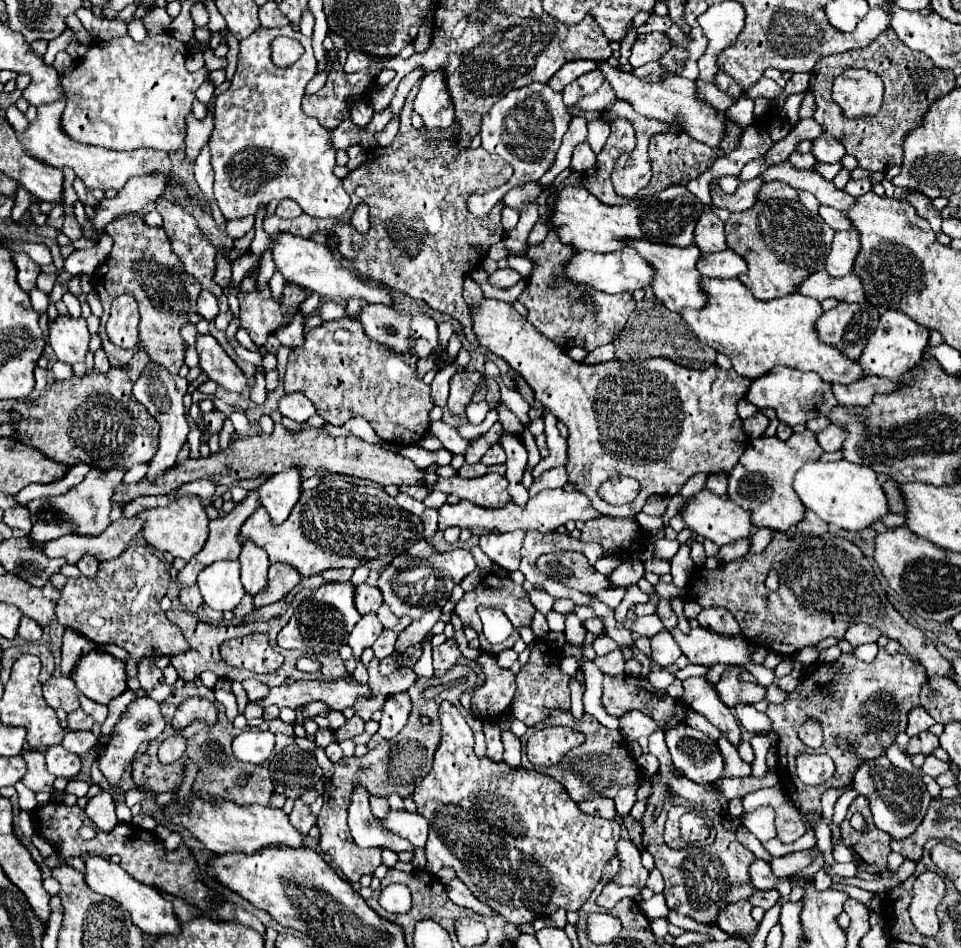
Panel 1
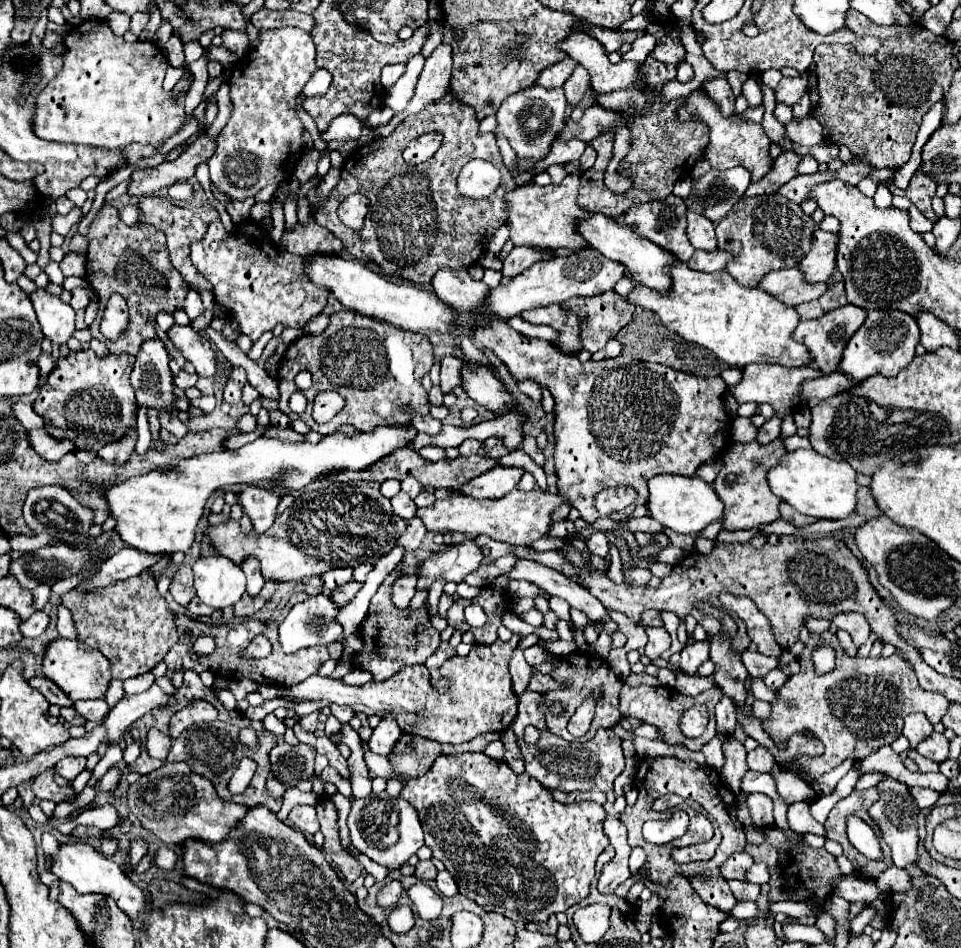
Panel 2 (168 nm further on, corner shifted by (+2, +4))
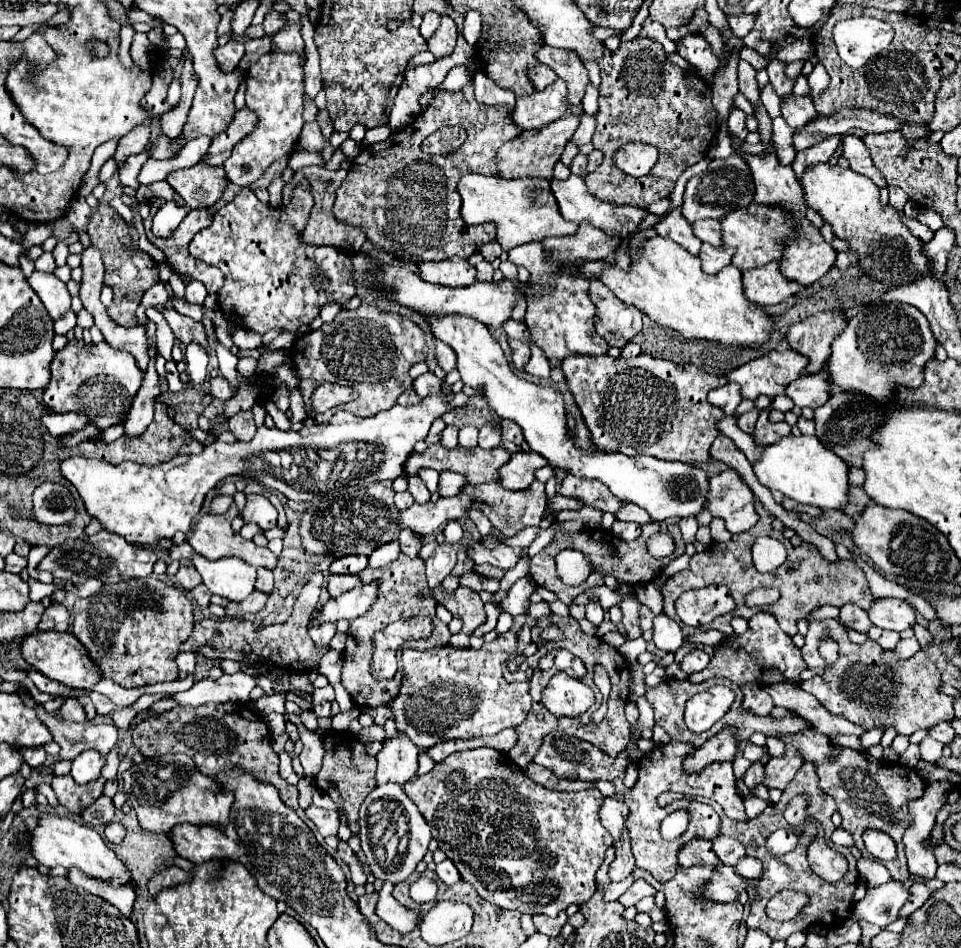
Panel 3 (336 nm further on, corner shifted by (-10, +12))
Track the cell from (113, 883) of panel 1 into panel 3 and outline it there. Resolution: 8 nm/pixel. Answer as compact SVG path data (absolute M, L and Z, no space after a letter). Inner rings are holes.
M41 816L39 826L31 832L29 848L31 848L33 856L39 860L39 864L43 864L47 868L55 868L55 866L75 868L77 866L89 878L95 878L101 882L111 882L115 886L131 882L131 872L117 858L117 854L113 852L109 842L103 840L97 830L83 826L79 822L73 822L73 820L67 820L61 816Z

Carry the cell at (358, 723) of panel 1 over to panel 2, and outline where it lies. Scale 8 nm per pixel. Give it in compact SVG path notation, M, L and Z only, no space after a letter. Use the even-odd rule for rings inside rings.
M277 742L269 756L273 776L287 788L295 786L297 780L307 780L313 776L315 750L307 744L289 746L285 742Z

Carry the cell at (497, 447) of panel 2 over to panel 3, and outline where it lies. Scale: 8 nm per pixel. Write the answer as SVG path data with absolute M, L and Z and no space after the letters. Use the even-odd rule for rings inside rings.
M503 420L501 428L503 428L503 432L501 432L501 446L503 448L507 448L509 452L527 452L529 450L529 446L523 438L523 432L515 422Z

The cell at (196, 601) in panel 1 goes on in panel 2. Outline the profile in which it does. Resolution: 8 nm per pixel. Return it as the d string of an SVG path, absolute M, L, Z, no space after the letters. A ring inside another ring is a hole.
M179 566L179 570L173 576L173 582L169 586L169 592L173 596L173 600L181 606L187 606L189 600L195 596L195 588L193 588L193 572L191 566Z

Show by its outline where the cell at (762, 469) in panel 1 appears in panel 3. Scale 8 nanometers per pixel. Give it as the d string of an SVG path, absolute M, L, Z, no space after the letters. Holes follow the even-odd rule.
M733 468L709 480L707 510L713 516L723 518L731 534L745 532L755 526L755 522L759 522L759 514L755 510L755 494Z

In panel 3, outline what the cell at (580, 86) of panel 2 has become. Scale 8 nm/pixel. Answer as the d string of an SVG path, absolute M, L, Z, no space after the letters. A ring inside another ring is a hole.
M543 46L537 52L537 60L541 64L551 66L559 74L559 78L563 78L567 82L569 104L579 104L581 98L585 96L585 88L589 84L587 68L579 60L579 56L571 50L555 50L551 46Z

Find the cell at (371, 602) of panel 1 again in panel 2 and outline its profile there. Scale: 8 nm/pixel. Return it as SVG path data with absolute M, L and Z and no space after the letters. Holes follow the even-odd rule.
M351 580L351 582L335 588L335 590L329 594L329 598L331 598L337 606L345 606L345 604L359 592L359 586L361 586L361 582L353 582L353 580Z

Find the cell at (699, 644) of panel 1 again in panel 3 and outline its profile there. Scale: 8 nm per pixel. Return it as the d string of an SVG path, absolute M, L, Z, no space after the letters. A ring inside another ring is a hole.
M693 650L691 654L687 654L681 662L681 668L687 672L687 674L693 674L693 672L699 672L703 670L707 664L709 664L709 654L703 652L703 650Z

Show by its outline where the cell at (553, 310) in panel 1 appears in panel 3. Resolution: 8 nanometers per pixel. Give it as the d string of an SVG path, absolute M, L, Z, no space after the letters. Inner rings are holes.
M591 280L589 296L597 306L597 332L609 346L623 348L641 330L641 310L619 302L607 286L599 280Z

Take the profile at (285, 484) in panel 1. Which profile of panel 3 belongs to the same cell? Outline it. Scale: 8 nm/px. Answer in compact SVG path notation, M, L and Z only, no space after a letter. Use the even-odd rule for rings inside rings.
M249 494L247 496L247 506L245 506L245 510L243 510L241 516L243 516L245 522L251 520L257 526L261 526L263 530L269 530L269 528L277 526L277 510L261 494Z

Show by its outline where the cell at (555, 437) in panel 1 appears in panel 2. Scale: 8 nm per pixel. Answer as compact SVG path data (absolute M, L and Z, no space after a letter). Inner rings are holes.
M517 380L517 386L523 394L527 394L531 400L535 402L541 402L541 390L539 390L539 384L533 382L533 380Z

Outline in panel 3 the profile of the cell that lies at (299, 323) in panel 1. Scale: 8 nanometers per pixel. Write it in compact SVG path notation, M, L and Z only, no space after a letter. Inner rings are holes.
M237 328L237 332L233 334L231 340L239 348L259 348L259 346L263 346L261 334L257 334L253 330L245 330L245 328Z

